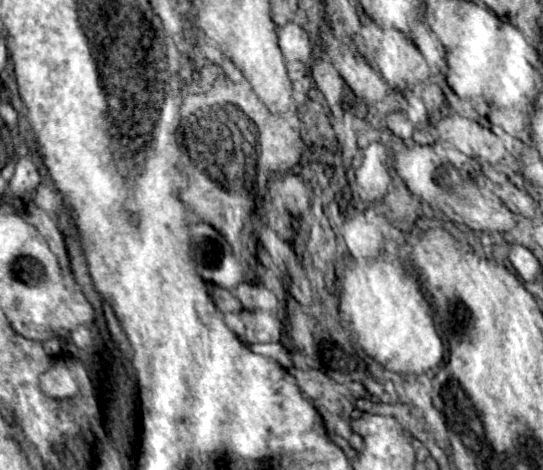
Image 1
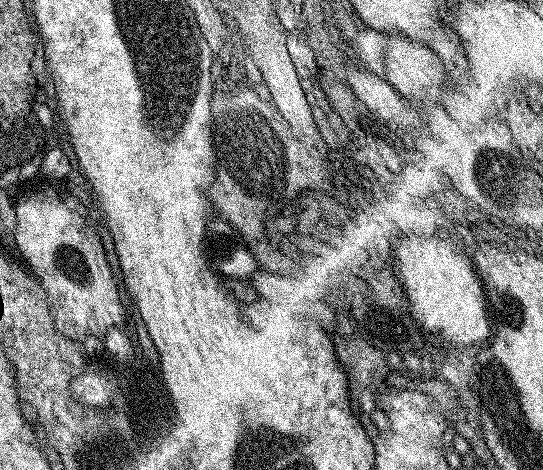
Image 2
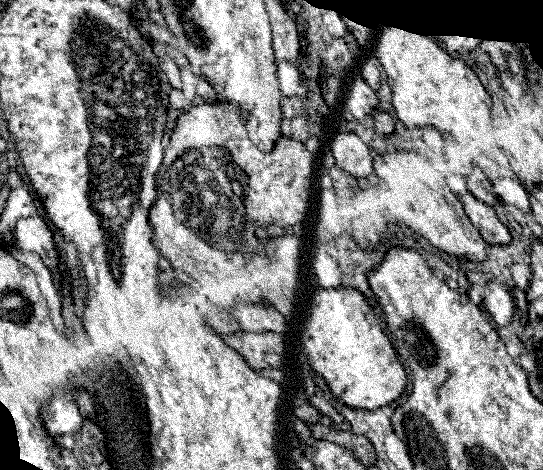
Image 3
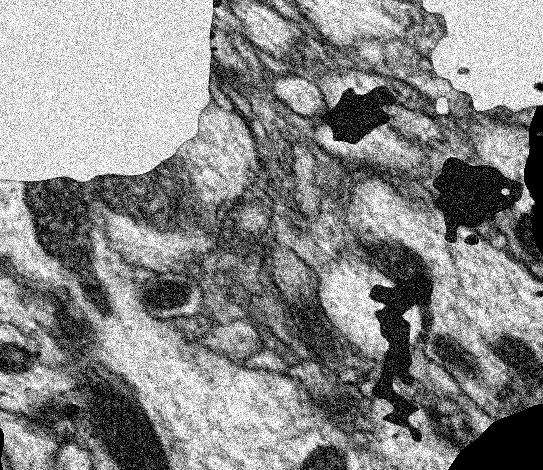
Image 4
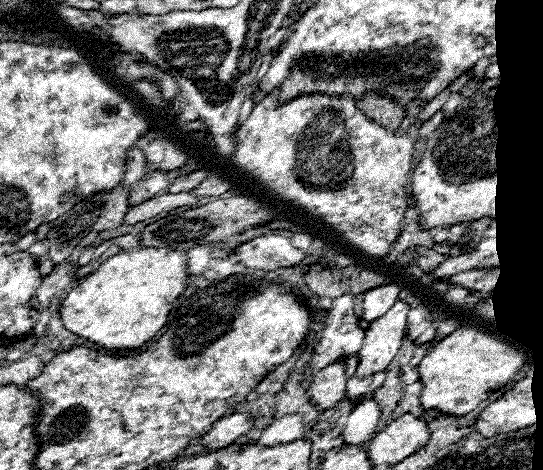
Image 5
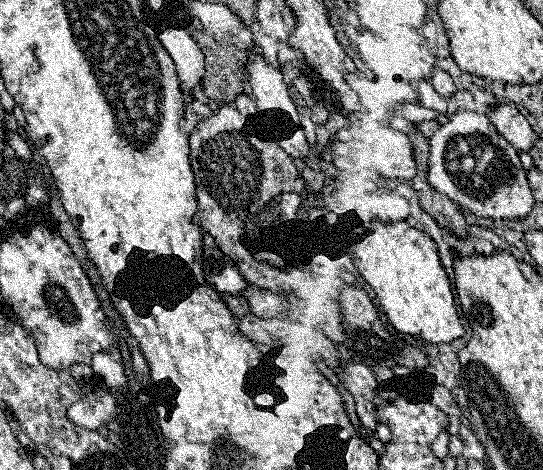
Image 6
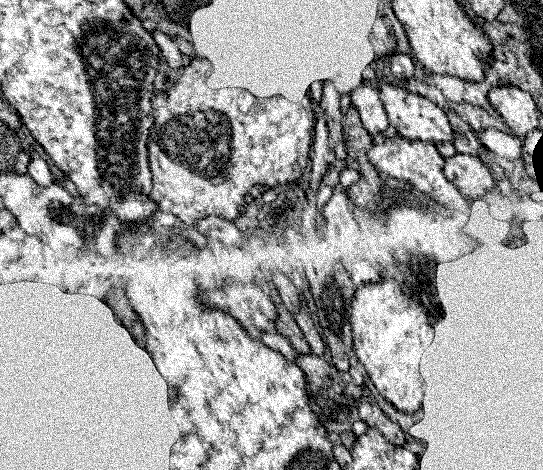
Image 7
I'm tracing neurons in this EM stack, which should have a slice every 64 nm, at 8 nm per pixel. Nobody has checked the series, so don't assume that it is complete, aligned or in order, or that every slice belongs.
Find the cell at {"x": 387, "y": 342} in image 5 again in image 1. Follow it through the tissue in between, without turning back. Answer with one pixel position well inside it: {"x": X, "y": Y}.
{"x": 468, "y": 137}

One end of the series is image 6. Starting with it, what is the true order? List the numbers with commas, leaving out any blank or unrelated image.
6, 2, 1, 3, 4, 7, 5

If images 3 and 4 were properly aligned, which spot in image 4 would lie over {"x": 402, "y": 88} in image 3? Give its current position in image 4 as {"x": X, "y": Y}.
{"x": 326, "y": 17}

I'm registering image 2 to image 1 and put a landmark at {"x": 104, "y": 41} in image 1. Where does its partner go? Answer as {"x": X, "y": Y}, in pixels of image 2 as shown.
{"x": 144, "y": 40}

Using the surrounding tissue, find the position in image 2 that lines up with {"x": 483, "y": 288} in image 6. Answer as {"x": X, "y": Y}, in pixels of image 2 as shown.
{"x": 517, "y": 291}

